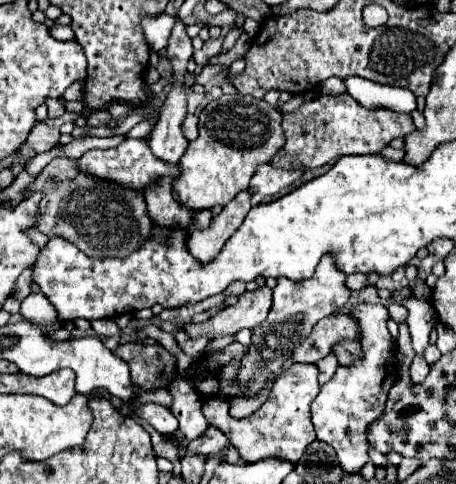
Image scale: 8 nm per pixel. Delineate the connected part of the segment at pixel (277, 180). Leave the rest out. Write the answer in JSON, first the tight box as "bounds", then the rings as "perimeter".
{"bounds":[251,163,303,207],"perimeter":[[[269,163],[261,165],[259,171],[253,175],[251,179],[251,207],[259,205],[265,197],[273,197],[277,195],[281,189],[289,187],[299,175],[303,173],[303,169],[293,169],[293,171],[285,171],[279,167],[271,167]]]}

